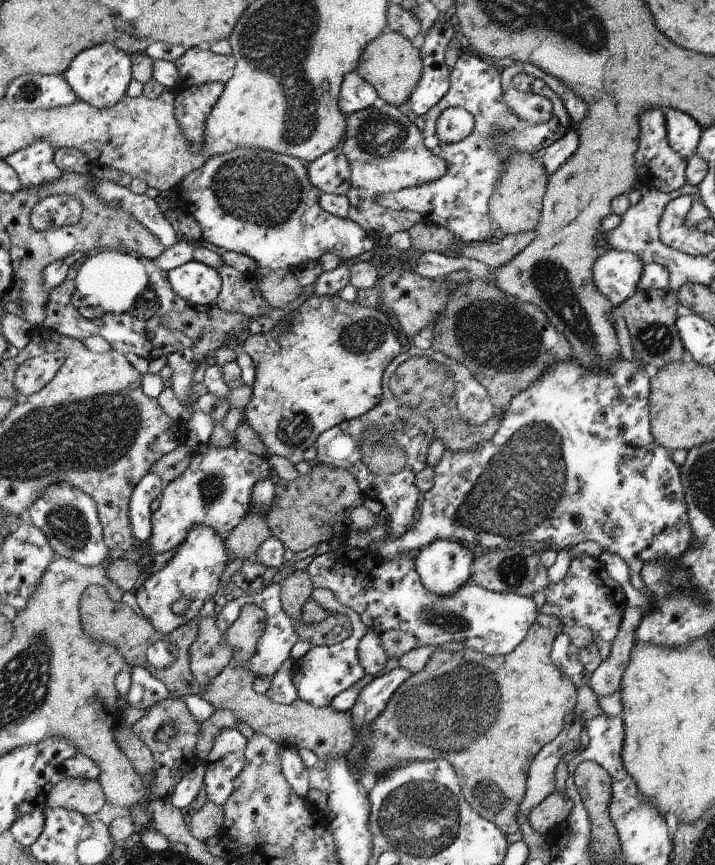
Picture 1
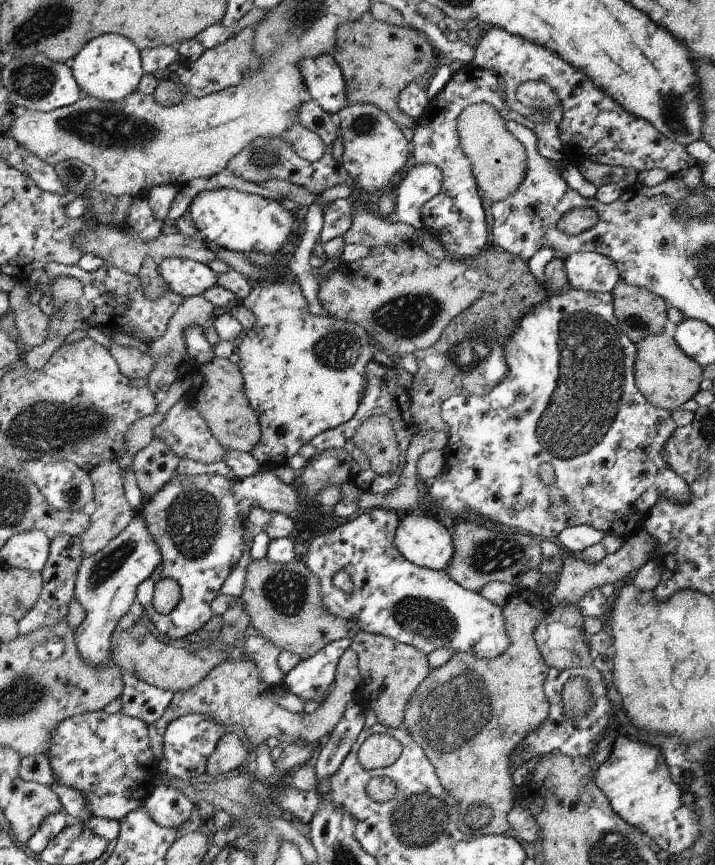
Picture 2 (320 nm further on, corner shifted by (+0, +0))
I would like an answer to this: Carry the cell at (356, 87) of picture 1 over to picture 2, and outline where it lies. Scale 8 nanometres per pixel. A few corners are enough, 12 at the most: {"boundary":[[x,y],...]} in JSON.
{"boundary":[[331,53],[302,59],[305,90],[326,112],[347,105]]}

